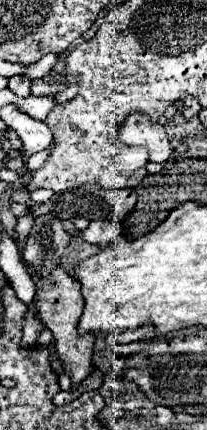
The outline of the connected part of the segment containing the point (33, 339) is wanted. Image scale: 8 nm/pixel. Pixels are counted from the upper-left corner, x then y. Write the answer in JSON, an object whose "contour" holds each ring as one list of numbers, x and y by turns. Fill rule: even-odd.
{"contour":[[27,308,25,310,25,324,23,324,23,344,27,348,31,348,31,344,37,344,37,338,39,338,39,332,43,330,43,322,37,320,33,316,33,312]]}

